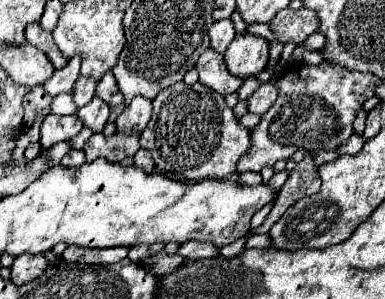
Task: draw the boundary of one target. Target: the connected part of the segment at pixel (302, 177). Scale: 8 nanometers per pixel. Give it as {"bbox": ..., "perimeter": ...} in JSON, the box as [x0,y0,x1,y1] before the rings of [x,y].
{"bbox":[253,155,321,233],"perimeter":[[[305,155],[301,163],[297,163],[291,173],[287,183],[281,189],[281,197],[277,197],[271,213],[267,215],[267,219],[263,221],[261,227],[257,227],[253,233],[269,233],[269,229],[273,227],[273,223],[279,221],[279,217],[299,199],[307,197],[307,195],[315,195],[321,187],[321,179],[319,173],[315,171],[313,159],[311,155]]]}

